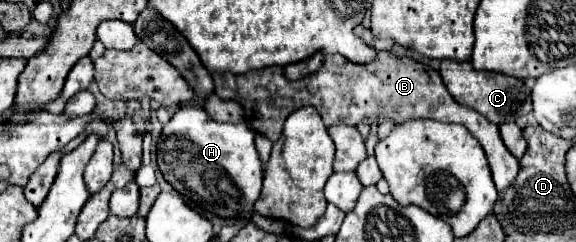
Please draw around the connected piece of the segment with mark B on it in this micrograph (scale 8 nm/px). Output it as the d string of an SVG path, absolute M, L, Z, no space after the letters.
M379 52L373 66L359 66L335 54L335 56L325 56L321 70L299 80L289 80L283 68L271 66L271 68L249 70L245 74L239 74L237 86L239 86L237 100L245 108L247 124L255 132L265 134L271 142L275 142L281 136L287 116L297 106L315 106L327 126L333 124L357 126L359 122L379 124L377 120L381 118L391 118L395 124L401 124L411 118L433 118L441 122L463 124L473 136L477 136L477 140L481 142L487 154L497 192L505 192L505 188L513 184L519 172L519 160L505 148L499 134L499 126L489 122L479 112L457 104L453 96L447 92L445 84L441 82L439 72L409 56L397 58L389 52Z

